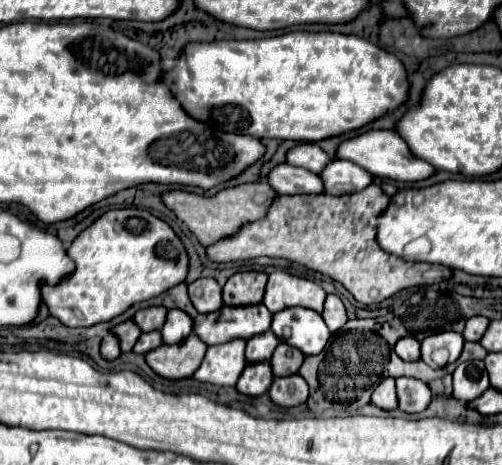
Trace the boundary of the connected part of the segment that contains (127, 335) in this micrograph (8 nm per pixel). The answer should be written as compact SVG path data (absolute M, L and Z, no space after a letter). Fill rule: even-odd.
M125 320L125 322L117 324L117 326L113 328L113 332L117 334L117 338L119 338L119 342L121 342L121 350L123 350L123 352L131 350L131 348L135 346L137 338L141 336L141 328L137 328L137 324L135 324L133 320Z

